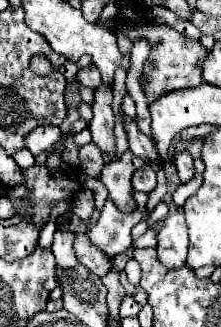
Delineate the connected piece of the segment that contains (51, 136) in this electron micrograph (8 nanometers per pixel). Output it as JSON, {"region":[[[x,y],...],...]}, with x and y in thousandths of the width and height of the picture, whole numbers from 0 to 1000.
{"region":[[[195,382],[195,388],[167,388],[158,401],[140,401],[113,425],[113,450],[167,474],[204,456],[231,456],[276,419],[276,394],[267,388],[240,388],[240,382]]]}

